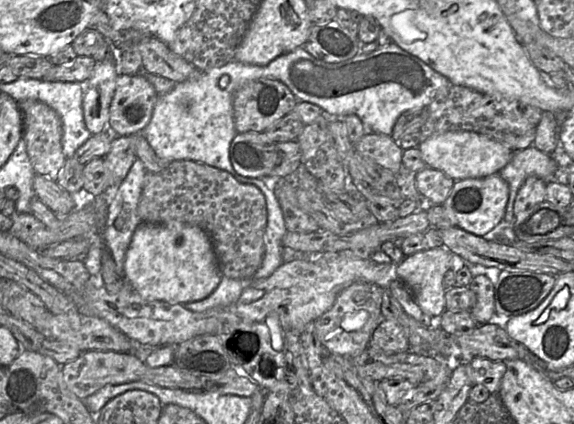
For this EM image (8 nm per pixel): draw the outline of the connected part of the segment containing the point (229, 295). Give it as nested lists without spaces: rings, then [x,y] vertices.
[[[222,276],[214,291],[204,299],[183,304],[194,312],[203,312],[215,307],[229,307],[240,298],[243,290],[252,284],[252,279],[232,279]]]

